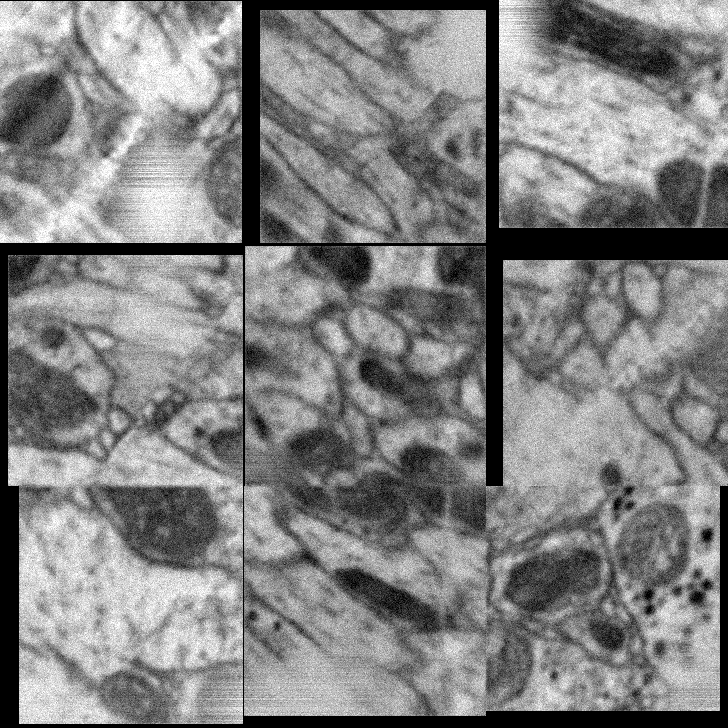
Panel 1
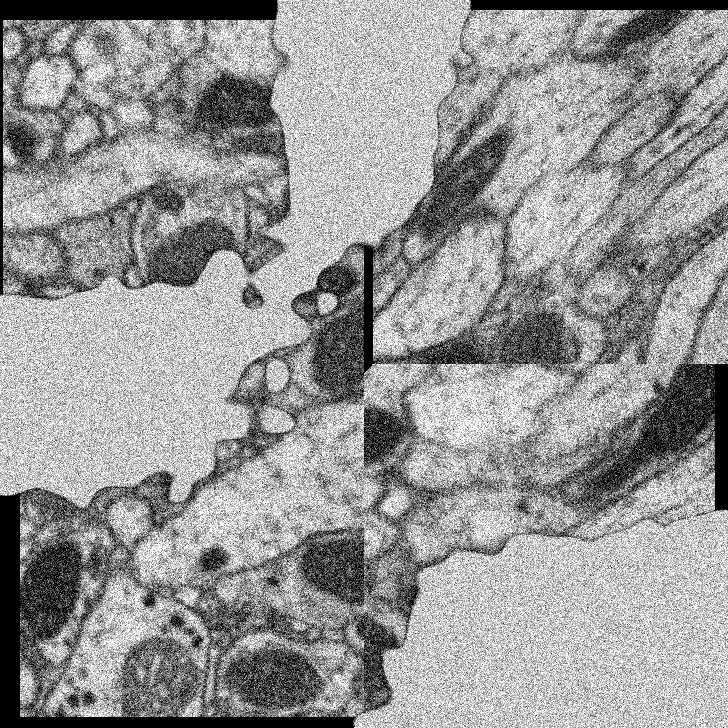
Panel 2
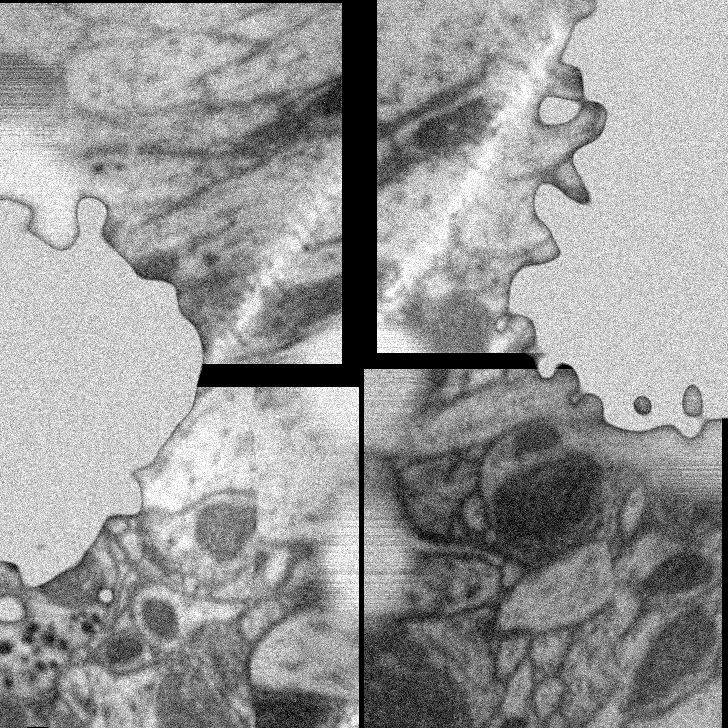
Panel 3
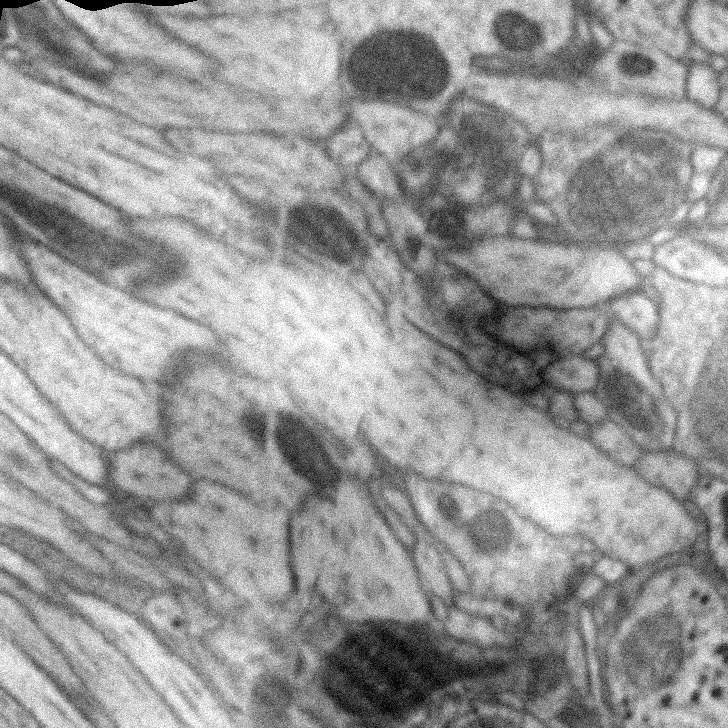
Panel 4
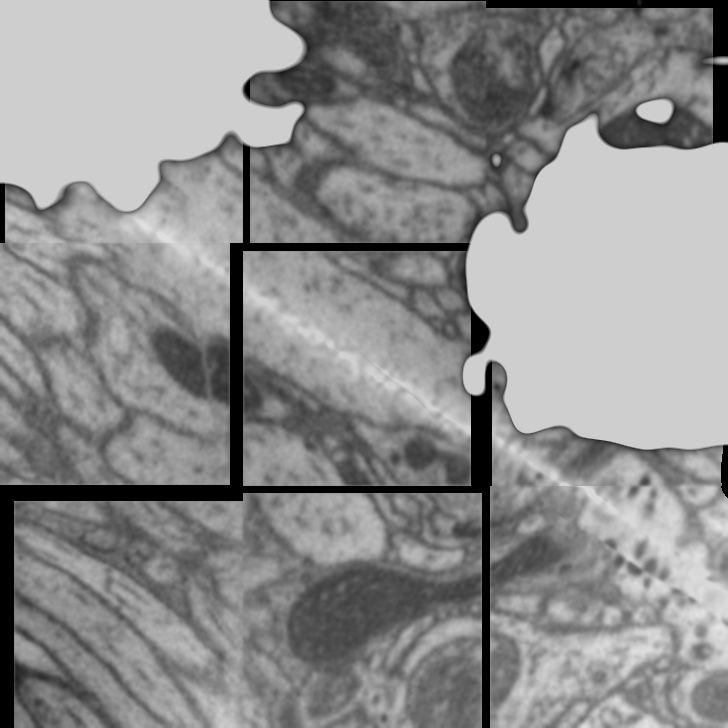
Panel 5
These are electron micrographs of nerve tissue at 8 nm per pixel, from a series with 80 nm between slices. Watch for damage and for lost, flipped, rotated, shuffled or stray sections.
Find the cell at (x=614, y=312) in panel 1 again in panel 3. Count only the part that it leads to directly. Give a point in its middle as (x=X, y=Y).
(x=547, y=696)

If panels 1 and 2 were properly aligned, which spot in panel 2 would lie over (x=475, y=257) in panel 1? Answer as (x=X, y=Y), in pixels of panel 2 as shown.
(x=220, y=105)

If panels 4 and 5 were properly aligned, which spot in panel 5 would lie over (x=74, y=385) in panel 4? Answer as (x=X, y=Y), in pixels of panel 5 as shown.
(x=22, y=294)

